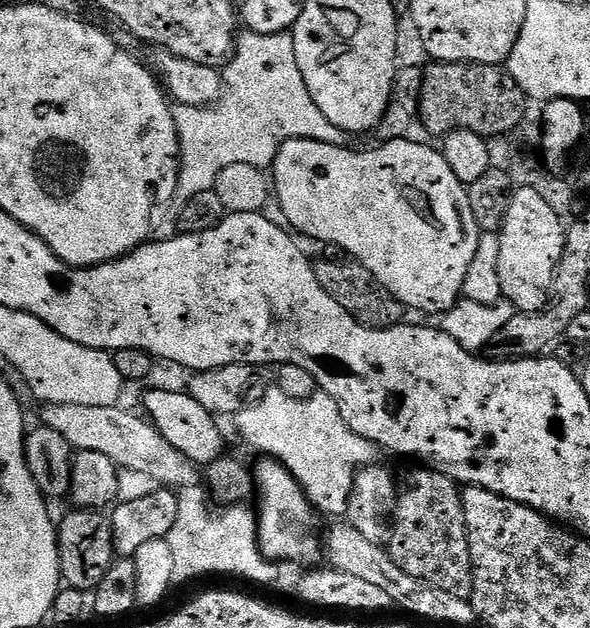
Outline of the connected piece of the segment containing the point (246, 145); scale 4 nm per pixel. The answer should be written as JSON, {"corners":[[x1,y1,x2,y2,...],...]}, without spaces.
{"corners":[[243,32,237,38,236,48,223,70,222,96,213,105,180,105,175,104,172,112,174,126,178,132,178,182,172,186,174,198,170,201,170,213,155,212,150,218,150,237,155,241,165,241,176,233,176,218,192,199,201,193,211,192,219,184,218,176,222,173,222,165,230,169,233,165,242,165,246,169,269,170,274,163,274,155,286,141,292,139,308,139,320,143,332,143,336,147,347,147,348,135,343,129,337,129,328,119,324,119,324,111,312,103,312,95,308,95,308,87,304,87,304,75,300,75,300,67,296,67,296,47,294,38,289,32,276,35,260,35]]}

